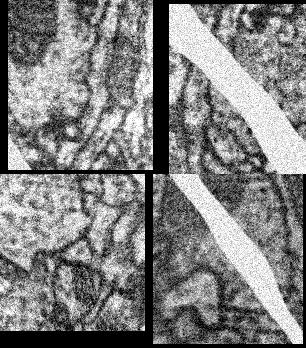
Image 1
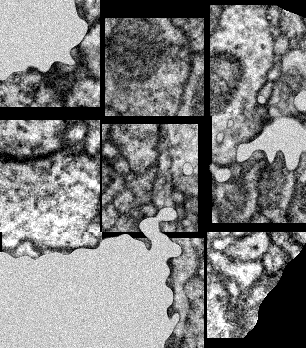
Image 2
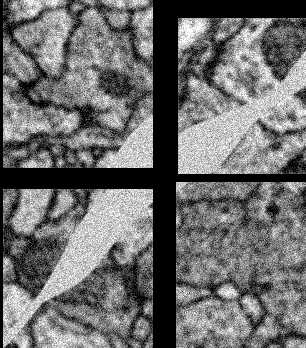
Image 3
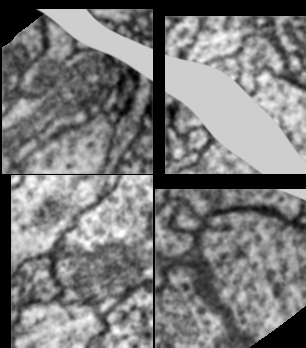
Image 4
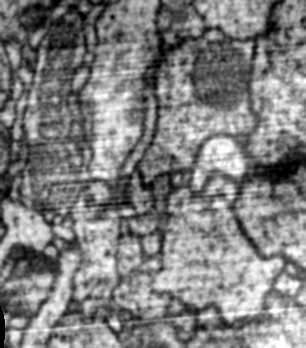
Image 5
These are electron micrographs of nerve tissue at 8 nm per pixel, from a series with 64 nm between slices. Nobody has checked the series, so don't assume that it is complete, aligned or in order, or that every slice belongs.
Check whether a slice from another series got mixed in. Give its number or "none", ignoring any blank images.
3

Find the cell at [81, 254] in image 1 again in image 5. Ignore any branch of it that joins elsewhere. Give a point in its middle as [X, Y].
[184, 323]

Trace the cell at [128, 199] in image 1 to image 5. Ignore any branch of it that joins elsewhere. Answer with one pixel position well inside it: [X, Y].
[129, 256]

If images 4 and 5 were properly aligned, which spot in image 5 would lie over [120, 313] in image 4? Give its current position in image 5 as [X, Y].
[262, 48]

